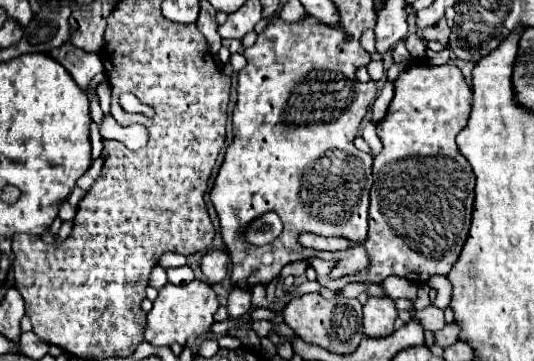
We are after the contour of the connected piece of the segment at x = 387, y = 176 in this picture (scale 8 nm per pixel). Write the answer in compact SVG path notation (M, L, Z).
M447 62L443 66L413 64L395 80L395 98L387 110L387 116L377 124L377 136L381 138L383 150L373 160L375 182L371 188L371 206L369 206L369 234L365 240L371 266L363 274L355 274L341 280L329 280L327 262L319 258L310 259L310 266L317 272L317 282L329 290L339 290L349 282L361 284L381 284L387 276L399 276L409 282L425 284L431 276L445 276L455 260L461 254L461 248L467 240L471 212L473 212L473 188L475 174L469 162L463 158L455 144L455 136L467 126L471 112L471 88L467 86L461 70Z

